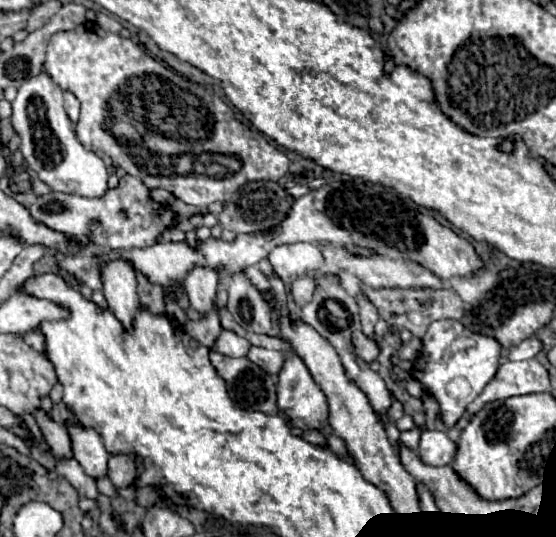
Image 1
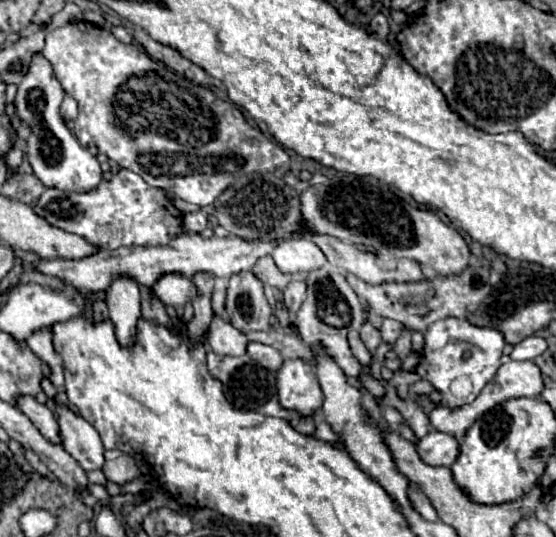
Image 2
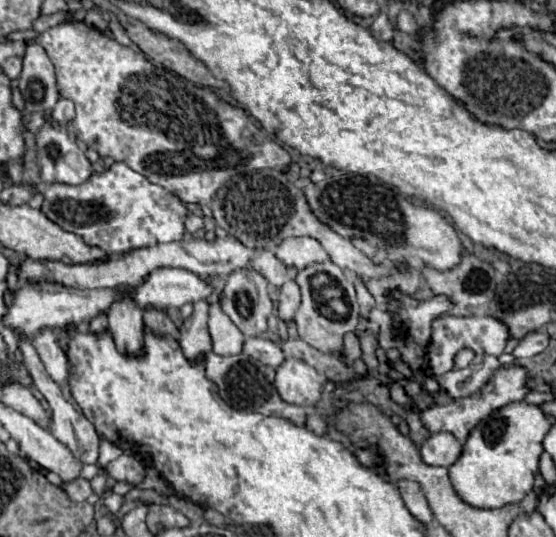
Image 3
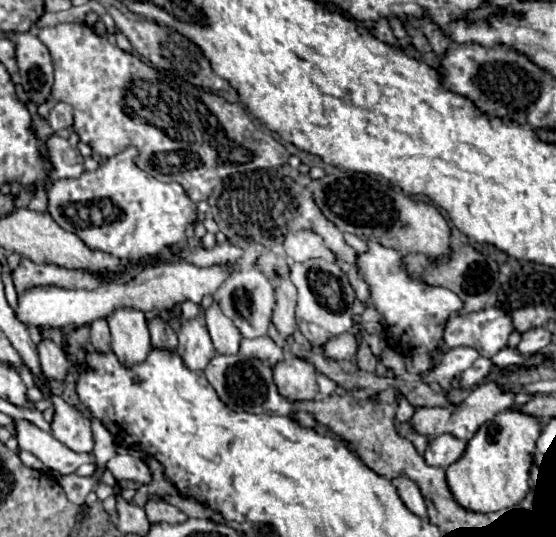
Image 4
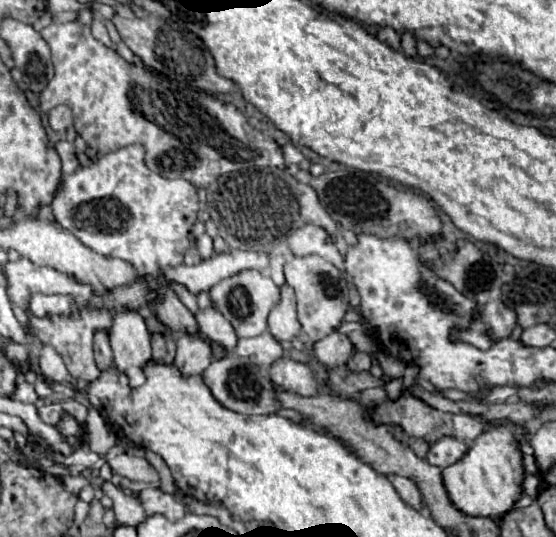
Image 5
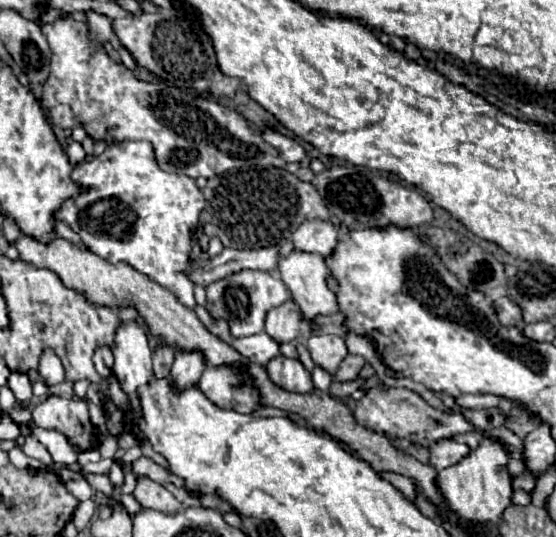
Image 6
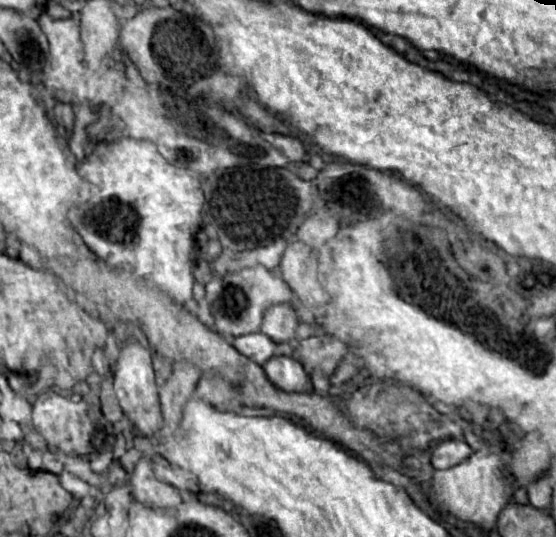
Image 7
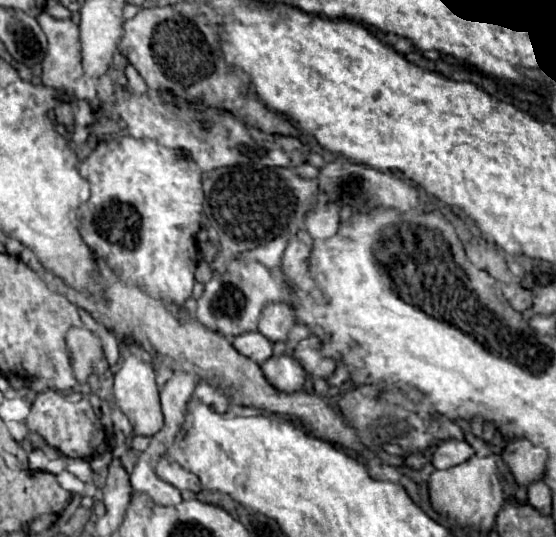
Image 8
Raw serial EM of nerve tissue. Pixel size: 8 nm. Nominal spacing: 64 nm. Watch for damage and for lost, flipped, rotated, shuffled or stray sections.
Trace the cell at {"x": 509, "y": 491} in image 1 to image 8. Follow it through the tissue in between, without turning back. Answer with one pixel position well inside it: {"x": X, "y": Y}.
{"x": 469, "y": 495}

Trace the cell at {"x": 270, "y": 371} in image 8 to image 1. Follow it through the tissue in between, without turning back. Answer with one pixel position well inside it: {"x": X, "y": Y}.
{"x": 299, "y": 397}

